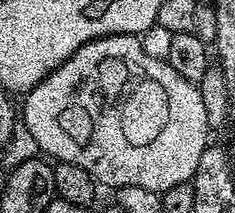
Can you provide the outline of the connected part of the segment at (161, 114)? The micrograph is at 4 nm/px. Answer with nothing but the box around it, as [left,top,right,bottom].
[22,34,210,192]

